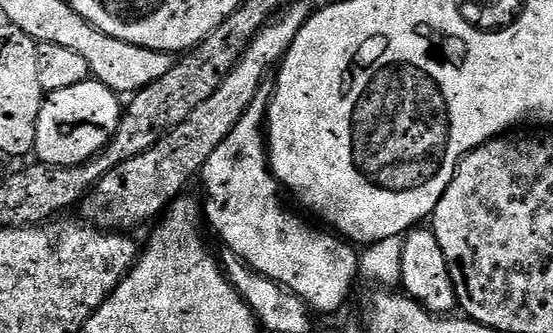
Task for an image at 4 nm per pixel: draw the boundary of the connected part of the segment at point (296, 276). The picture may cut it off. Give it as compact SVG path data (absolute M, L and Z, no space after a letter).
M264 84L260 92L256 92L256 100L252 100L244 116L240 116L236 128L232 128L232 132L224 136L220 148L216 148L212 156L208 156L200 175L202 190L206 193L204 218L208 226L210 222L211 228L218 233L219 240L223 242L221 245L236 256L240 256L240 260L244 260L253 270L260 272L260 276L279 282L281 286L291 290L297 298L303 298L311 311L318 313L319 310L322 314L330 314L345 304L346 297L354 286L354 277L359 277L360 254L347 239L329 229L317 230L316 227L309 226L301 218L303 217L301 213L293 214L282 203L283 191L270 170L268 147L264 137L266 112L270 108L271 97L271 87Z

